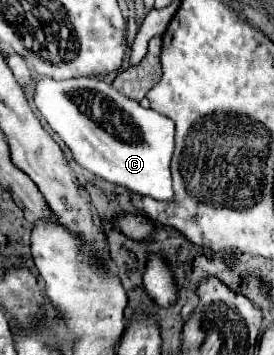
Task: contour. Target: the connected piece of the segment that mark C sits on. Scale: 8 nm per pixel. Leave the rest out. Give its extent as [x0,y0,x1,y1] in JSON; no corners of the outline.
[35,77,175,201]

